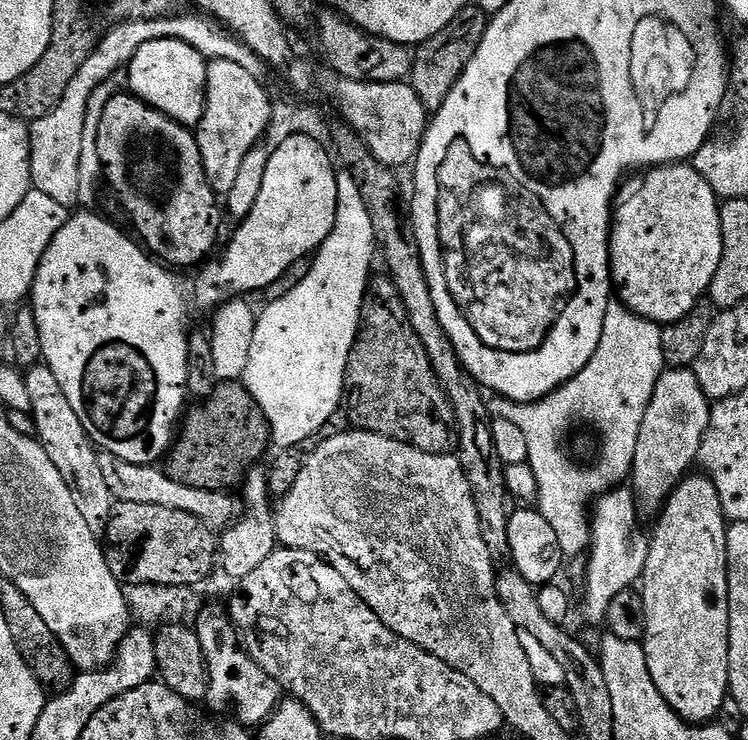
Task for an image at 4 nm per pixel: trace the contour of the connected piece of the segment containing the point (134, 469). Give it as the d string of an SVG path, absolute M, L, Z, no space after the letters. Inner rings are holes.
M101 451L98 455L98 466L102 466L102 478L110 486L110 494L119 503L134 502L142 506L166 506L166 510L180 510L182 514L192 514L207 528L225 530L232 527L242 515L242 504L235 495L214 490L194 490L194 486L182 486L174 482L163 467L151 464L131 464L114 454Z

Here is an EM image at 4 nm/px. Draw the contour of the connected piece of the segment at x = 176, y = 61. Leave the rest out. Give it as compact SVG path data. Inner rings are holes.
M177 40L146 42L126 66L127 87L131 95L146 102L154 110L166 114L183 128L196 129L204 113L206 102L206 74L209 61L194 46Z

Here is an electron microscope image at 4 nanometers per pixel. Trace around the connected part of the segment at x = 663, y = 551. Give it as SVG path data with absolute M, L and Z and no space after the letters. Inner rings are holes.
M689 474L668 495L656 533L646 544L648 557L644 563L642 595L646 606L646 630L643 645L646 666L654 686L666 702L689 724L706 724L716 716L729 699L728 635L730 634L730 602L728 601L728 537L729 521L722 510L718 490L706 474Z

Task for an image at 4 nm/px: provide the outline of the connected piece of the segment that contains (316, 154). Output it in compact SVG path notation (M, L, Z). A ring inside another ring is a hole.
M298 135L271 150L266 178L262 178L262 194L258 194L254 210L235 225L236 233L229 238L220 260L213 259L199 269L196 296L209 310L248 294L244 292L270 287L303 256L311 257L324 245L330 230L334 230L338 210L337 169L333 157L329 153L328 157L324 149L325 145L311 135Z

